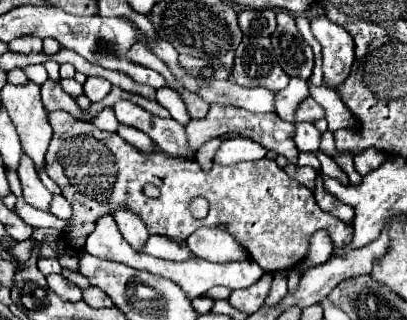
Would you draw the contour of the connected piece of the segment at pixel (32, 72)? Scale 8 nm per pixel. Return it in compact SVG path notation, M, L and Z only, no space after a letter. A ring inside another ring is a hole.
M27 65L23 71L25 71L25 75L27 75L29 81L37 81L39 85L43 85L43 81L47 79L47 75L45 75L47 71L45 71L43 65Z

